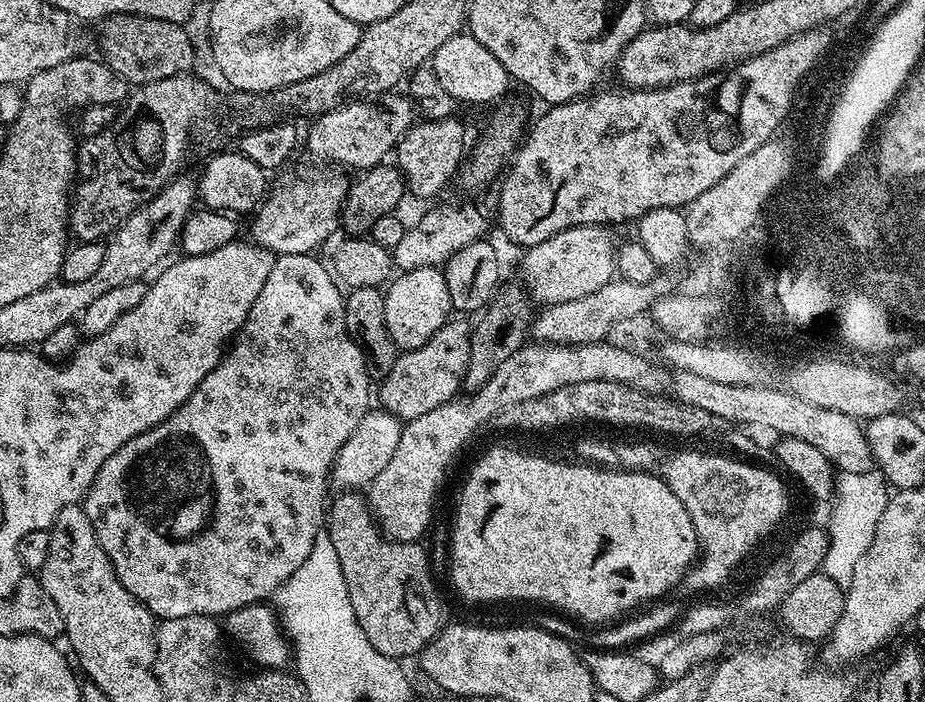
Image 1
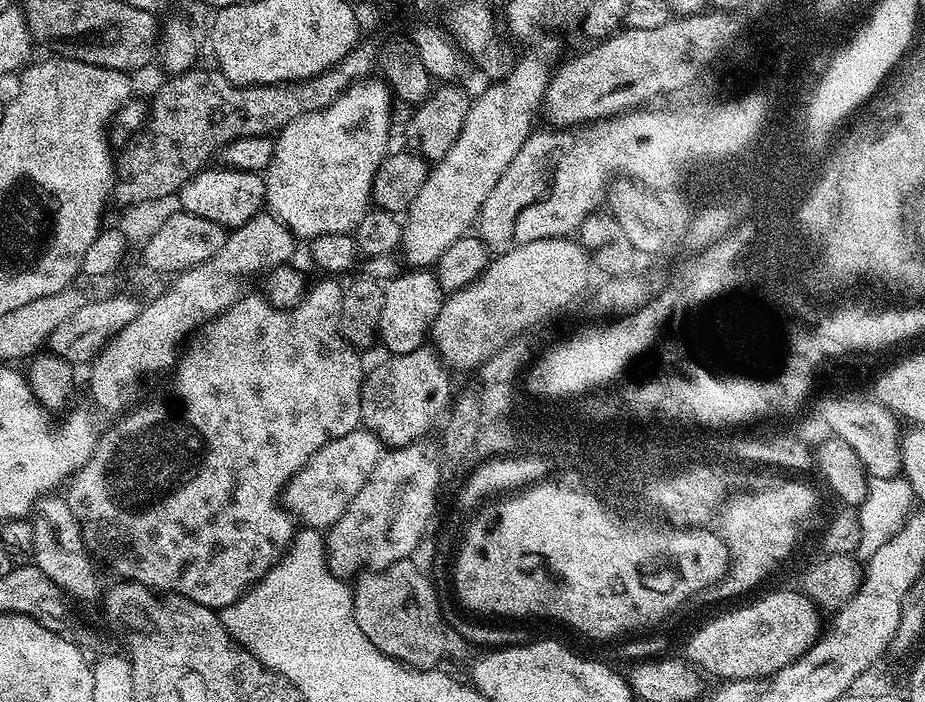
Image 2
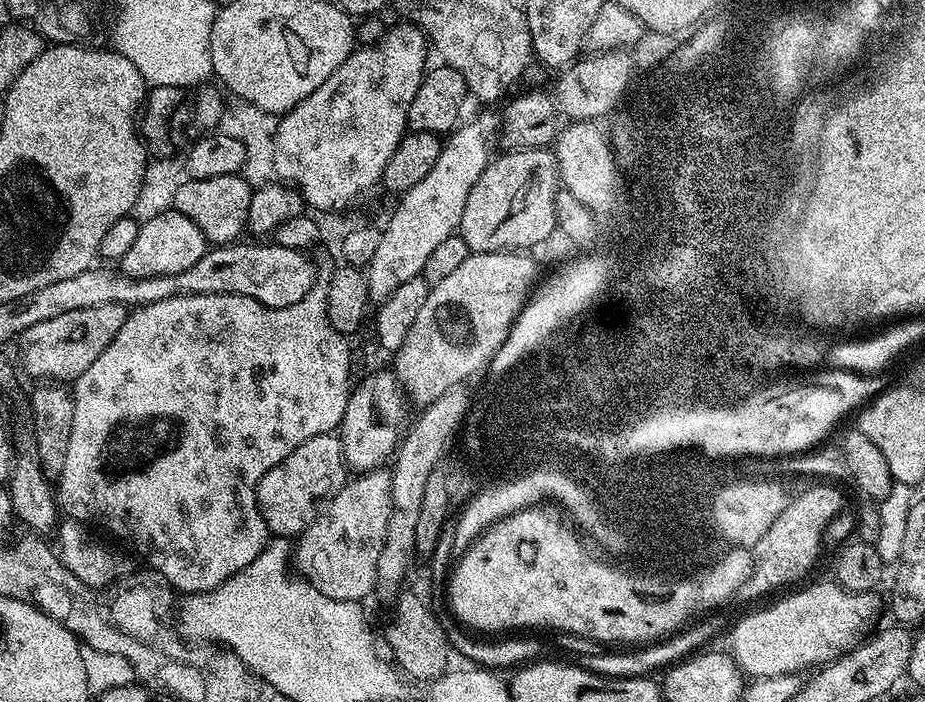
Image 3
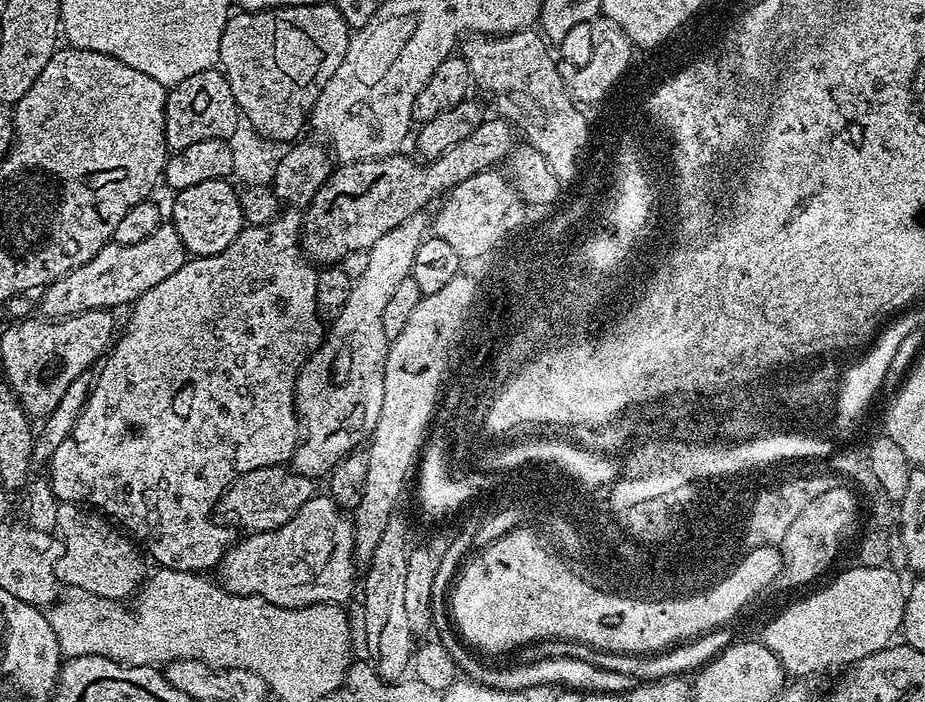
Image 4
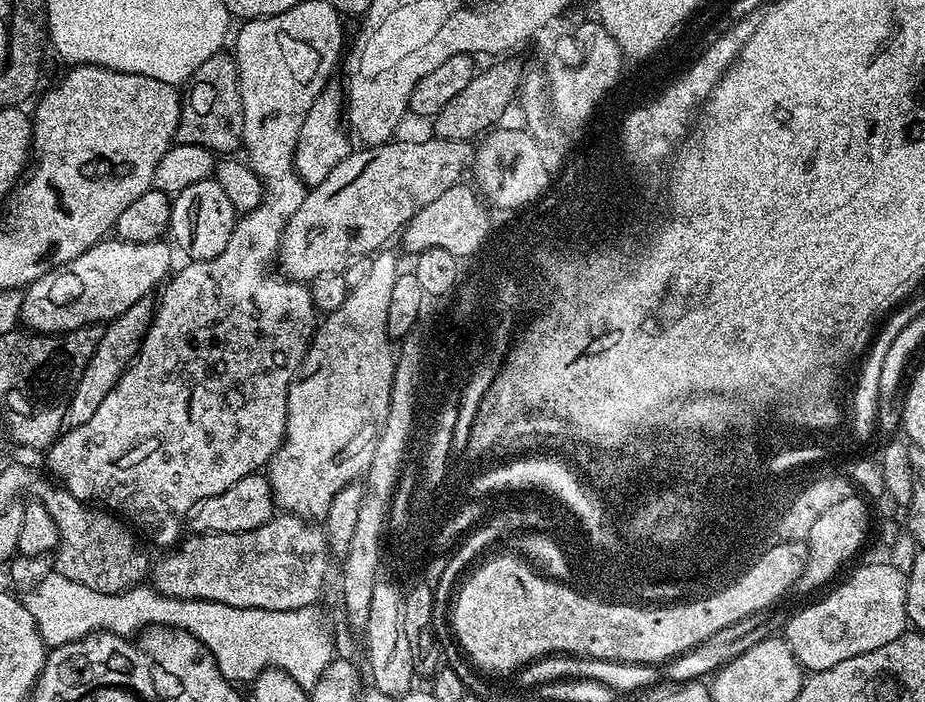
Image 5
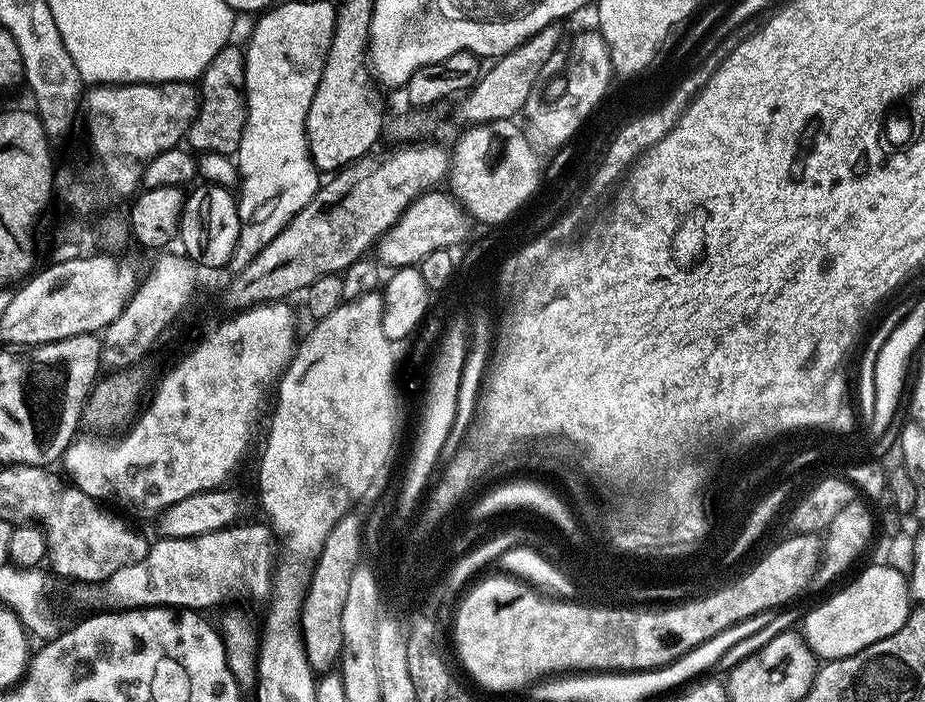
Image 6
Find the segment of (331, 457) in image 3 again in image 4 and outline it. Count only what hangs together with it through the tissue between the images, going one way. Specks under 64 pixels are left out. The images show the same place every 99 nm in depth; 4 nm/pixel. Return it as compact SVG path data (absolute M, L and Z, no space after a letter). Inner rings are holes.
M284 466L259 468L242 474L220 496L218 516L225 525L233 529L245 528L245 533L273 532L278 526L286 526L302 510L311 496L317 495L313 477L300 476Z

